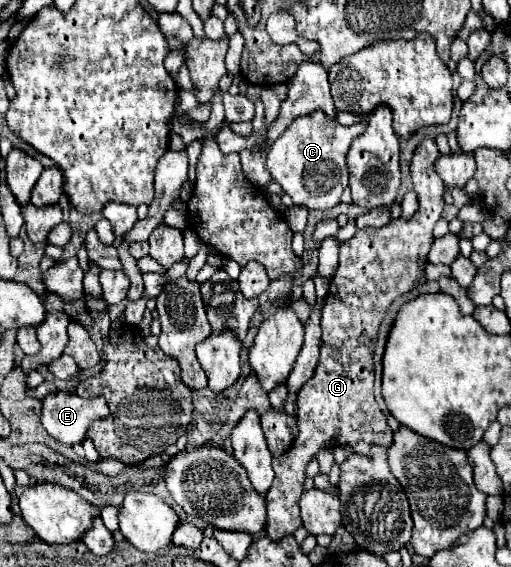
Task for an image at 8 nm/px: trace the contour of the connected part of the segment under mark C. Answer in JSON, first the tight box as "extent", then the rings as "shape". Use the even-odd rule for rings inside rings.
{"extent":[266,110,366,210],"shape":[[[318,110],[312,116],[300,116],[296,118],[284,134],[268,148],[268,162],[266,170],[272,174],[272,178],[282,186],[286,194],[290,194],[292,202],[296,206],[306,206],[308,210],[330,210],[340,204],[340,196],[344,188],[348,186],[348,168],[346,168],[346,152],[356,136],[360,136],[366,130],[366,124],[356,124],[356,126],[342,126],[336,120],[328,118],[322,110]]]}

